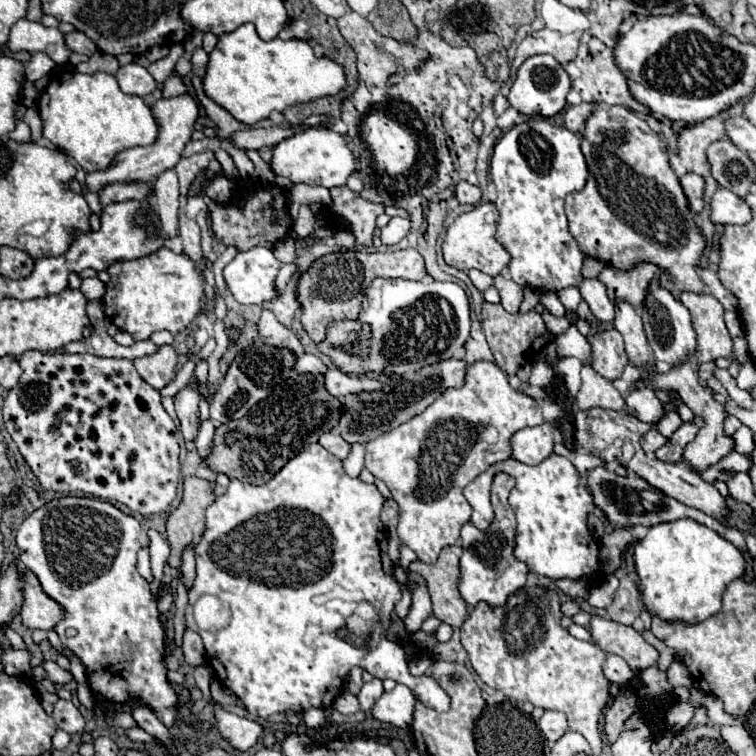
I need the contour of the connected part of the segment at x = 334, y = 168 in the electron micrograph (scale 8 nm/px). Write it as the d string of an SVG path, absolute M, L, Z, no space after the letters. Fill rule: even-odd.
M314 128L314 130L304 130L302 134L294 134L294 138L282 140L274 148L274 156L270 162L270 168L280 174L290 178L294 184L318 184L324 188L334 188L334 186L344 186L346 180L356 172L358 158L352 154L348 146L348 138L344 134L338 134L330 128Z

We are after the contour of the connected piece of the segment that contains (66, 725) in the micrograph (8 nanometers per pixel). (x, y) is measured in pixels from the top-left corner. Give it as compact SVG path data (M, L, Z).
M58 700L54 704L52 718L56 720L56 726L68 734L84 732L84 718L72 700Z

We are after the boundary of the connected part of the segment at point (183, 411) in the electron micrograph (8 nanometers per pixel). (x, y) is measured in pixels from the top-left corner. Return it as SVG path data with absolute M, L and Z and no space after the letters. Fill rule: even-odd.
M196 384L182 388L174 396L176 404L176 416L180 420L180 430L184 434L184 440L192 442L198 436L198 426L200 426L200 410L198 410L200 396L196 392Z

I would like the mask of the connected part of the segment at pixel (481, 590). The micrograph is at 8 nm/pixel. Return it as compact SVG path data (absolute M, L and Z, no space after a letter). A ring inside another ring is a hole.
M504 472L496 474L492 488L490 488L492 506L496 510L494 522L486 530L478 530L474 524L468 524L468 522L462 526L460 542L464 548L464 554L458 564L458 568L460 568L458 590L468 606L478 604L480 600L490 602L490 606L502 606L502 602L506 602L506 598L514 590L520 590L522 584L526 584L526 576L530 570L524 562L520 562L514 556L516 518L514 518L514 512L508 504L508 494L512 488L514 488L514 478L510 474L504 474Z

